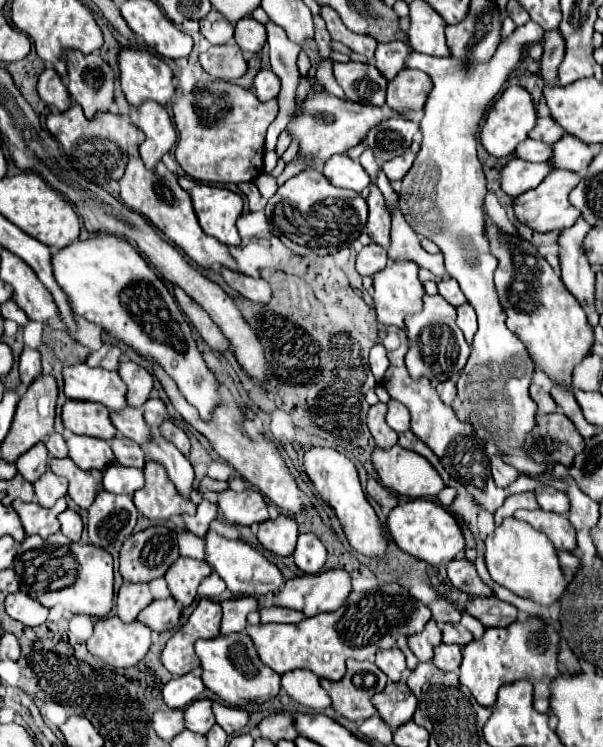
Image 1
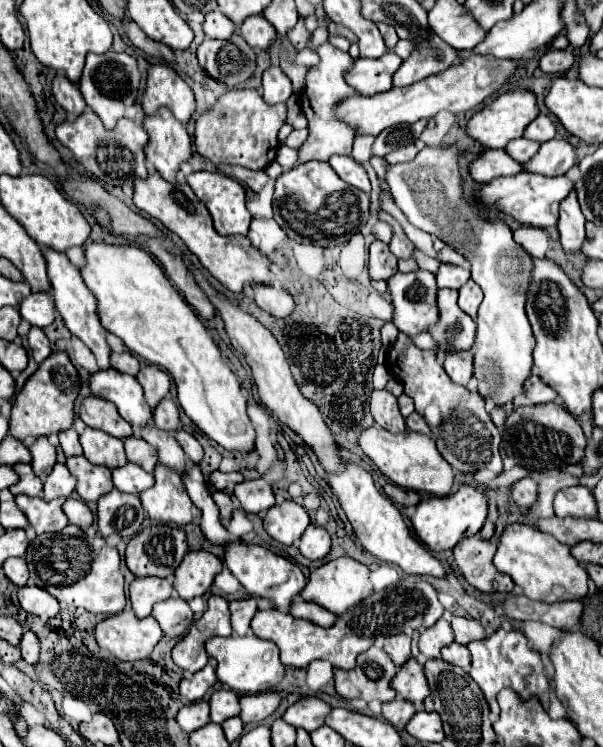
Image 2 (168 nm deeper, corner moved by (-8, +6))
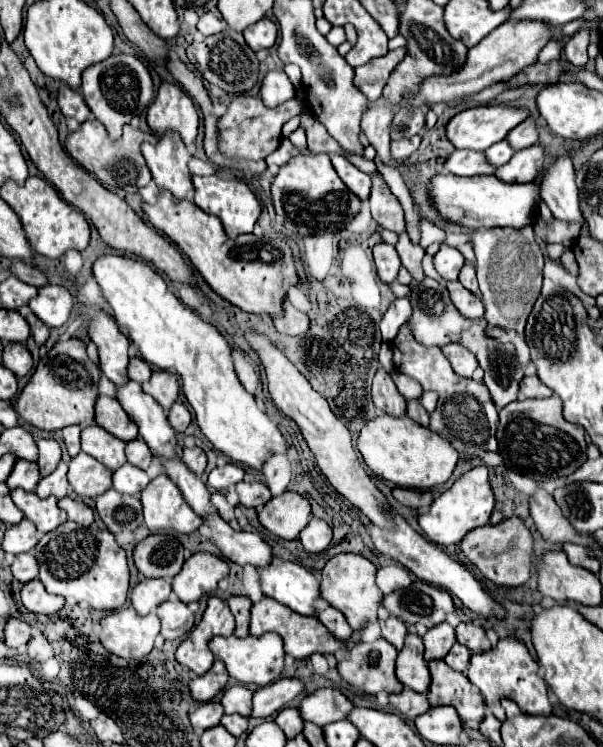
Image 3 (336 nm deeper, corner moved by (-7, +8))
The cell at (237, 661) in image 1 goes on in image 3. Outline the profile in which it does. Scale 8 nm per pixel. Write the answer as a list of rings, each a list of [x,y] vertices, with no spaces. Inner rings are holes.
[[[264,634],[260,638],[248,636],[248,638],[238,638],[238,636],[214,636],[210,640],[210,650],[212,654],[226,664],[226,670],[230,678],[242,682],[242,684],[256,684],[256,686],[266,686],[274,680],[280,678],[284,670],[284,650],[282,650],[282,638],[278,634]]]

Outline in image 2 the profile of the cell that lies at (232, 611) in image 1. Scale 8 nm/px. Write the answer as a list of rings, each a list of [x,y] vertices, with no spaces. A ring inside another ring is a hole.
[[[247,598],[247,600],[235,600],[229,602],[231,608],[231,626],[237,636],[247,636],[249,634],[249,622],[257,612],[257,598]]]

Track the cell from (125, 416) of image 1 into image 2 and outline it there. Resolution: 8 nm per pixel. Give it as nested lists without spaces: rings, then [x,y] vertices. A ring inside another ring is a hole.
[[[149,424],[149,428],[141,428],[141,438],[147,440],[157,450],[161,464],[173,468],[179,476],[183,476],[189,460],[187,460],[183,448],[179,446],[179,442],[173,436],[155,428],[155,424]]]

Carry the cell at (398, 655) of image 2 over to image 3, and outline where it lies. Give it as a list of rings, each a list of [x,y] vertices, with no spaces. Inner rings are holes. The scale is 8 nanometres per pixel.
[[[388,616],[388,618],[382,618],[382,620],[380,620],[380,628],[382,628],[382,638],[388,640],[396,650],[402,650],[404,638],[406,638],[406,634],[408,634],[406,624],[400,622],[400,620],[394,618],[394,616]]]

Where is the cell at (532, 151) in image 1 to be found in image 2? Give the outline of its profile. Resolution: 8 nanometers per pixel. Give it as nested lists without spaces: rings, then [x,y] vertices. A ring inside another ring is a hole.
[[[515,138],[511,140],[507,146],[505,146],[505,152],[517,160],[517,162],[527,162],[531,160],[531,156],[535,156],[535,152],[539,150],[539,142],[533,142],[533,140],[527,140],[527,138]]]

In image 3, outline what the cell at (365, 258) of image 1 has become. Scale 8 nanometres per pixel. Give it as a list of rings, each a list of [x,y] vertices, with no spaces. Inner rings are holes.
[[[380,242],[374,246],[374,260],[376,260],[376,268],[378,268],[378,278],[386,284],[390,284],[392,280],[396,280],[398,268],[400,268],[400,258],[398,252],[392,244]]]

